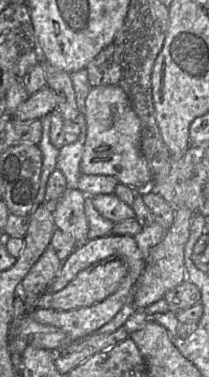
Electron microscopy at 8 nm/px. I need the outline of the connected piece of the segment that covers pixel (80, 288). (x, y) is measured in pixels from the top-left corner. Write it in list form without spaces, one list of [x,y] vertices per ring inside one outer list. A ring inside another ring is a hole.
[[[119,258],[106,264],[90,265],[86,270],[79,272],[63,289],[55,293],[45,292],[39,299],[38,308],[67,311],[87,307],[112,293],[125,278],[127,272],[127,262]]]

